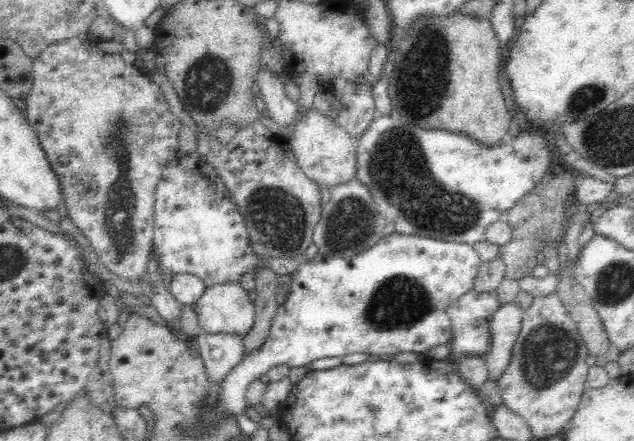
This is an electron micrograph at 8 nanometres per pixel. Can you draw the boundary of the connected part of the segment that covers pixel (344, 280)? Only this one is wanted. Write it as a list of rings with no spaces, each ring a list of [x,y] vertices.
[[[391,234],[389,236],[382,236],[379,242],[376,242],[371,248],[364,250],[361,254],[356,254],[351,258],[345,259],[339,257],[339,255],[319,255],[317,254],[312,259],[307,260],[305,264],[298,266],[297,270],[293,273],[293,282],[291,282],[291,292],[287,296],[287,300],[278,306],[276,316],[273,319],[270,334],[265,343],[257,351],[253,353],[245,354],[241,359],[241,362],[231,370],[231,372],[222,380],[221,390],[219,390],[219,397],[217,405],[215,406],[214,416],[223,416],[224,418],[237,418],[239,414],[246,408],[246,392],[249,384],[255,379],[259,379],[260,376],[266,374],[266,372],[274,366],[280,364],[287,366],[305,366],[310,365],[313,360],[319,358],[327,358],[332,356],[347,356],[348,354],[366,353],[369,356],[385,356],[385,354],[391,354],[391,356],[397,356],[403,352],[422,352],[428,355],[428,352],[440,345],[448,345],[453,340],[453,327],[451,327],[451,319],[449,317],[449,306],[453,306],[455,302],[459,301],[459,298],[463,294],[467,294],[473,289],[478,271],[482,266],[482,261],[479,259],[478,251],[475,247],[467,243],[459,242],[447,242],[436,238],[416,237],[409,236],[408,234]]]

